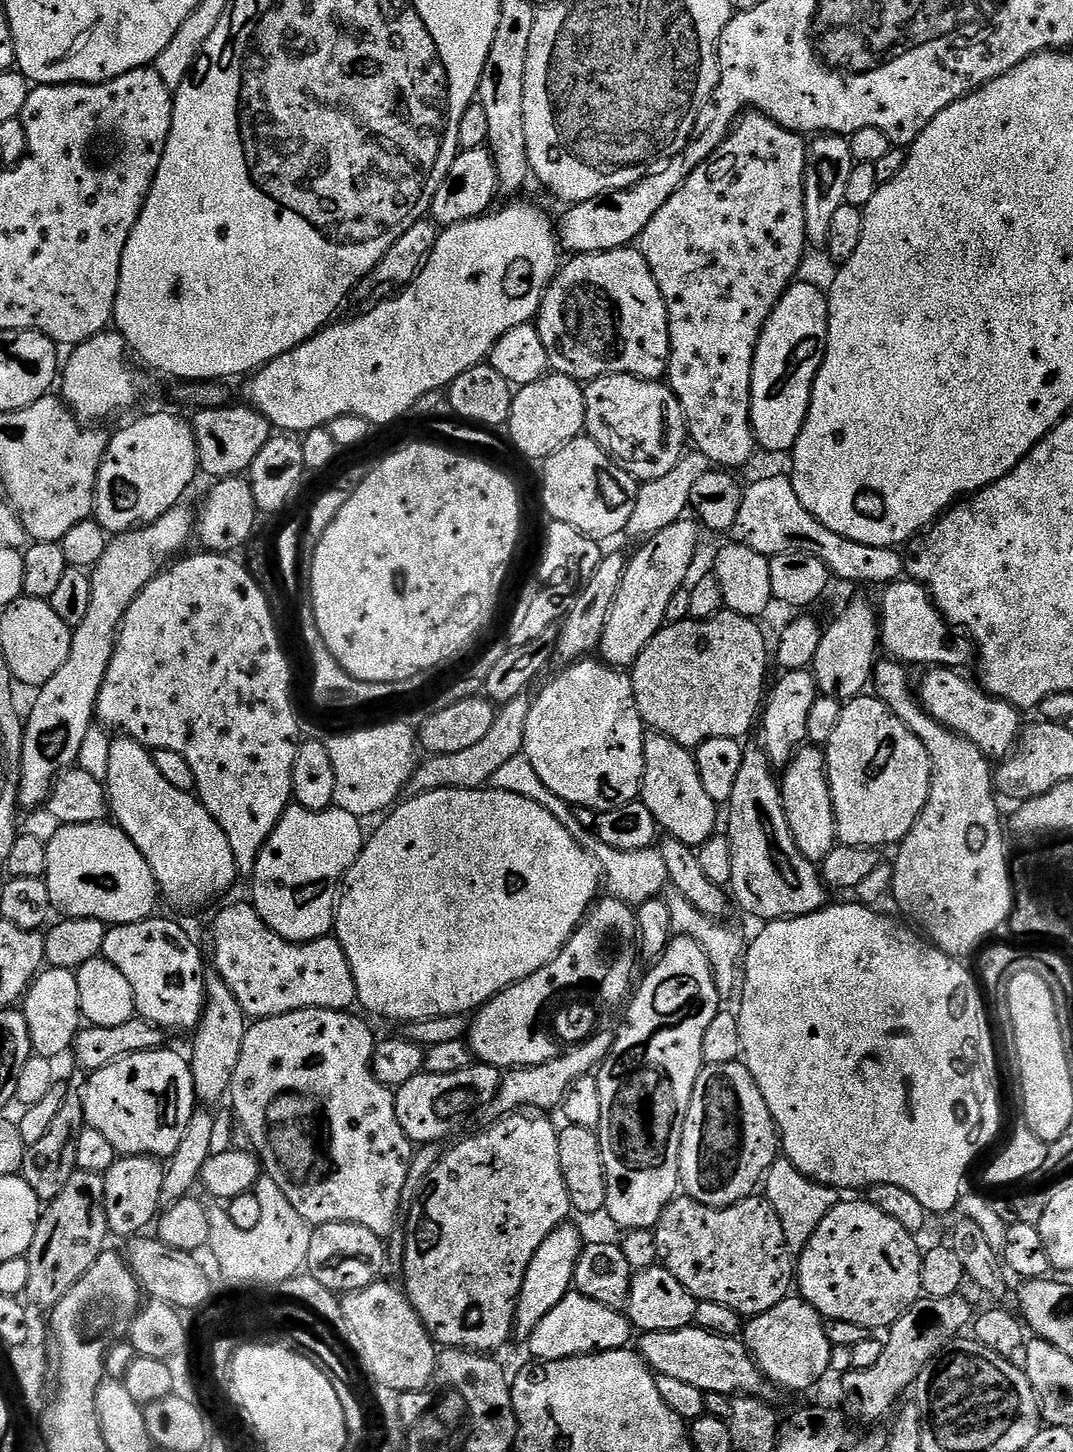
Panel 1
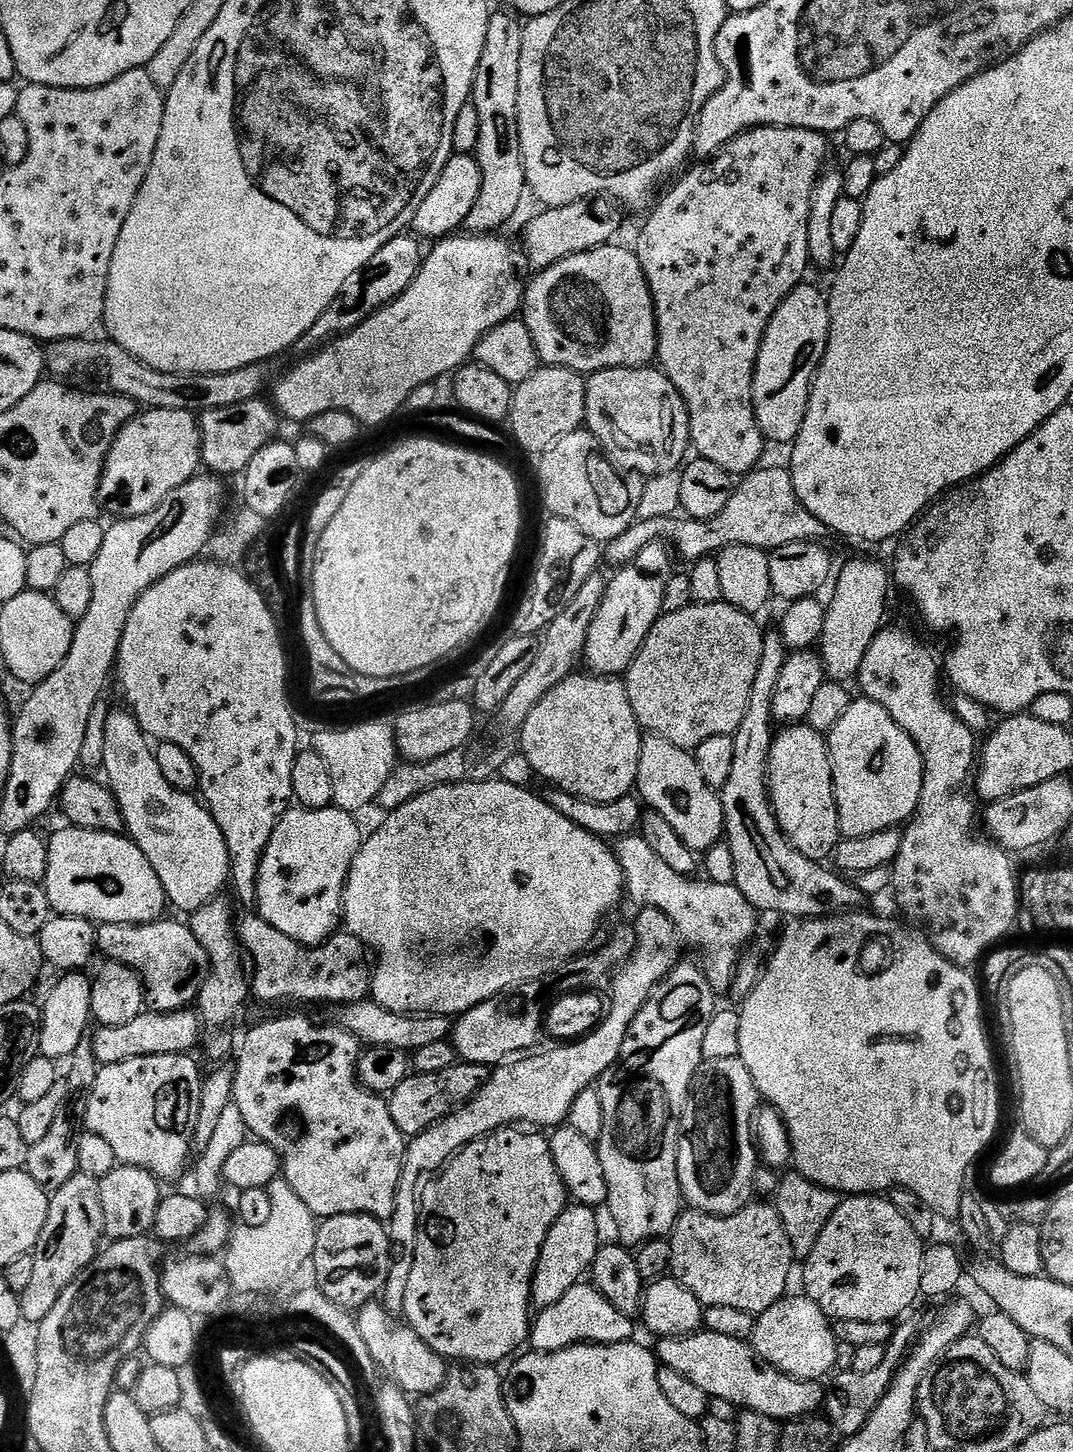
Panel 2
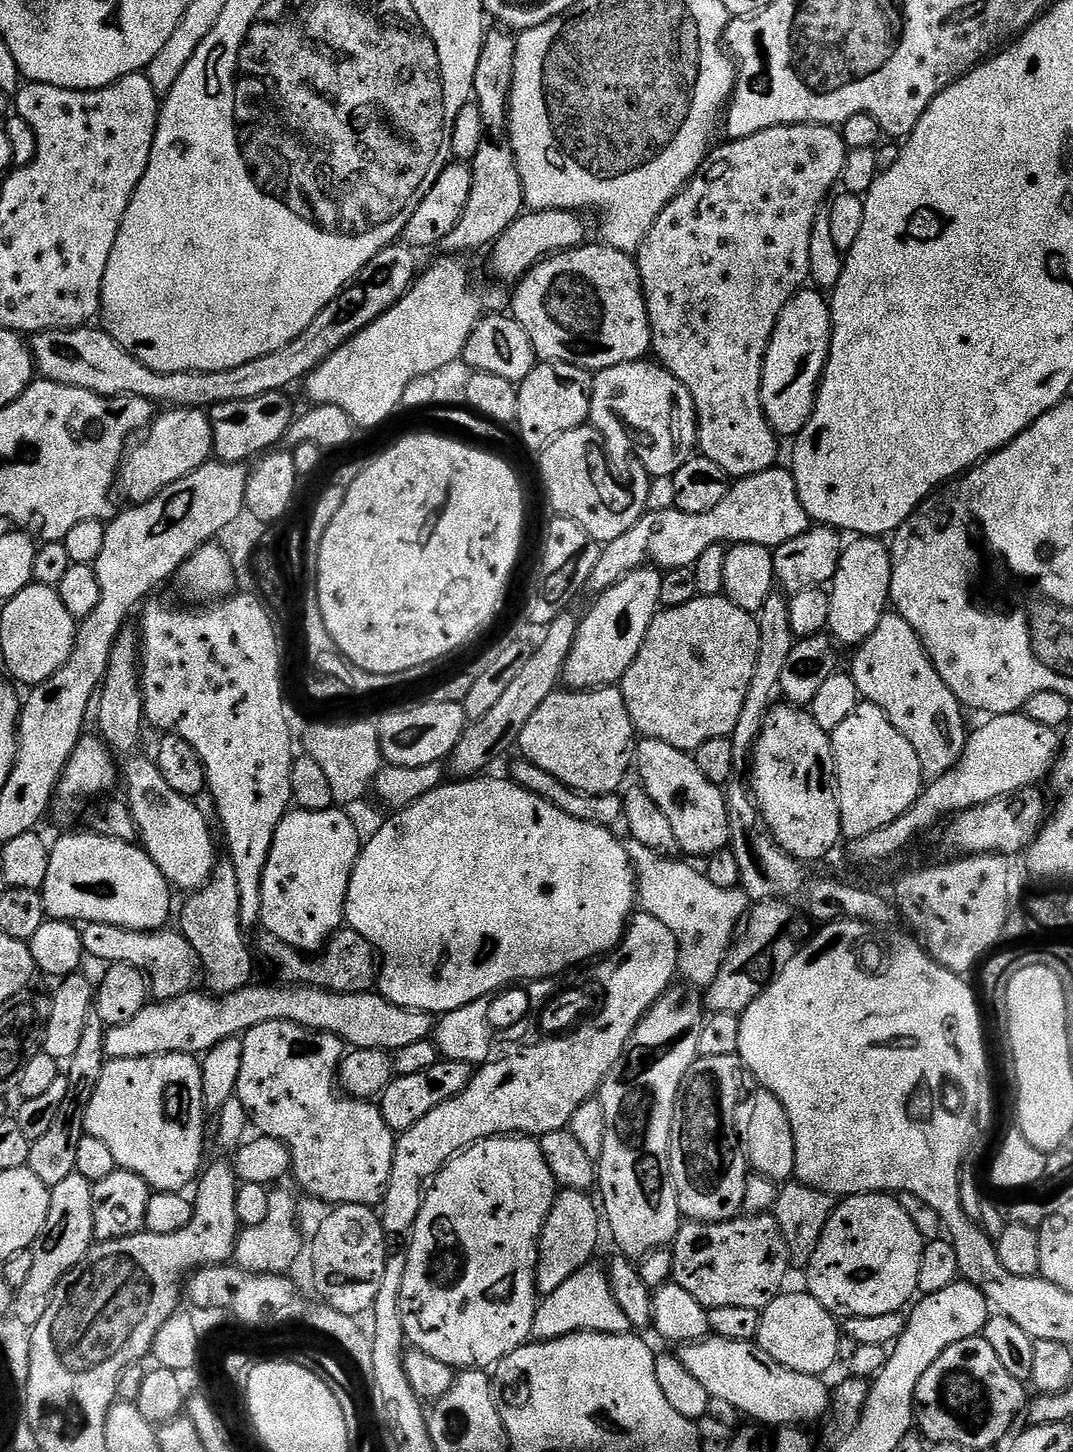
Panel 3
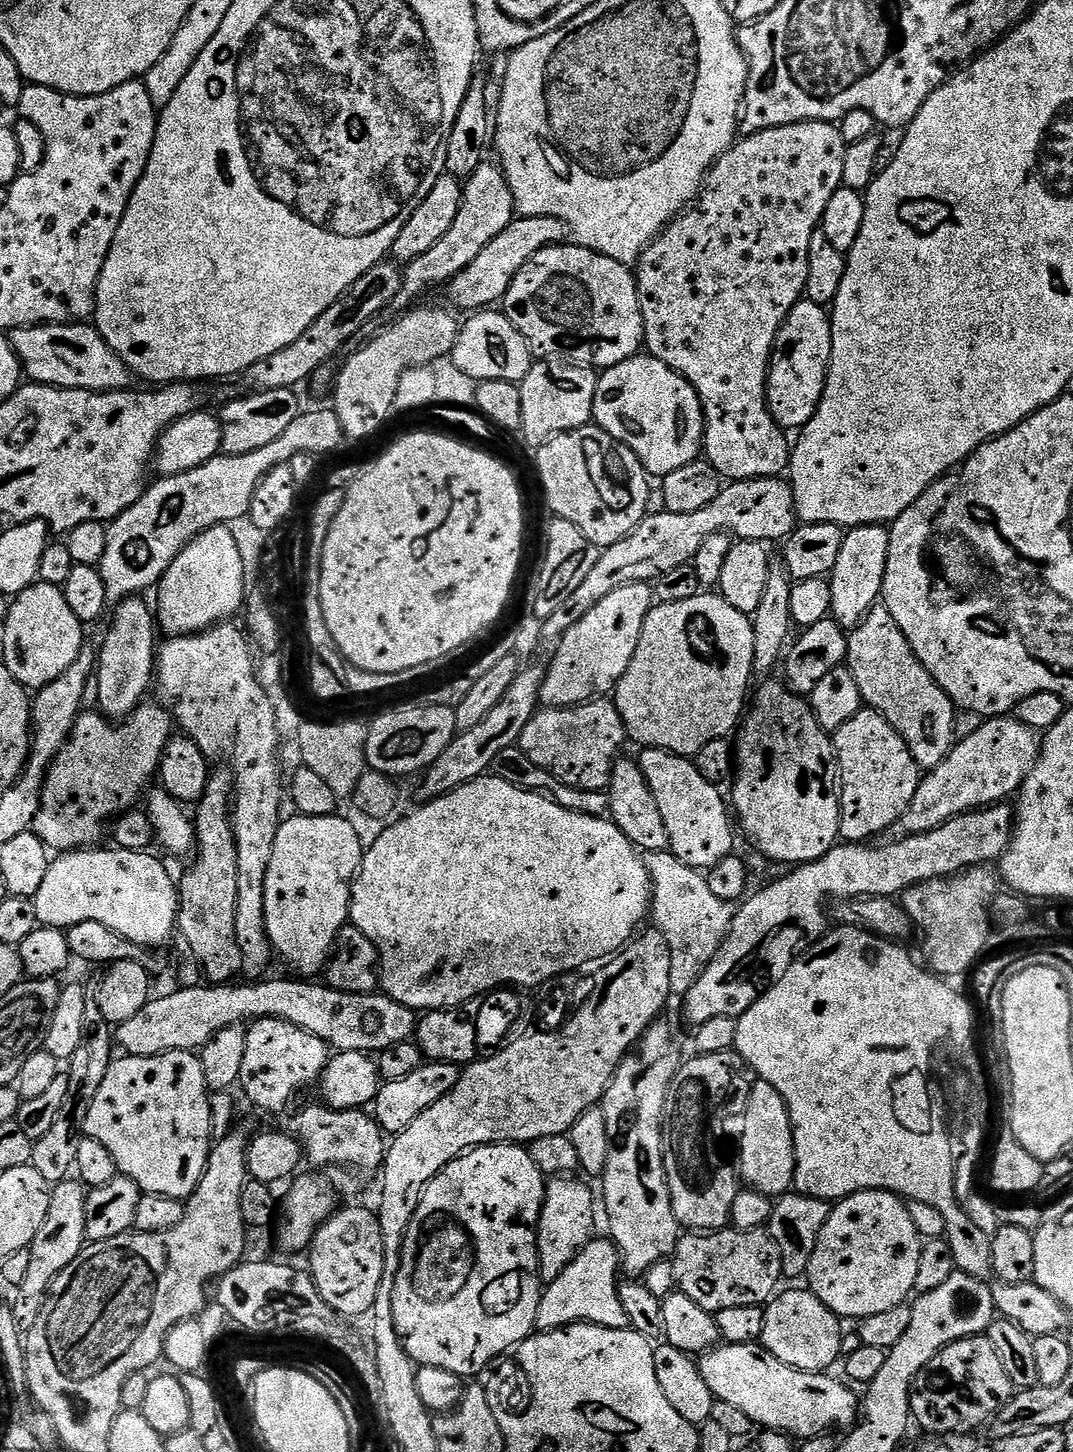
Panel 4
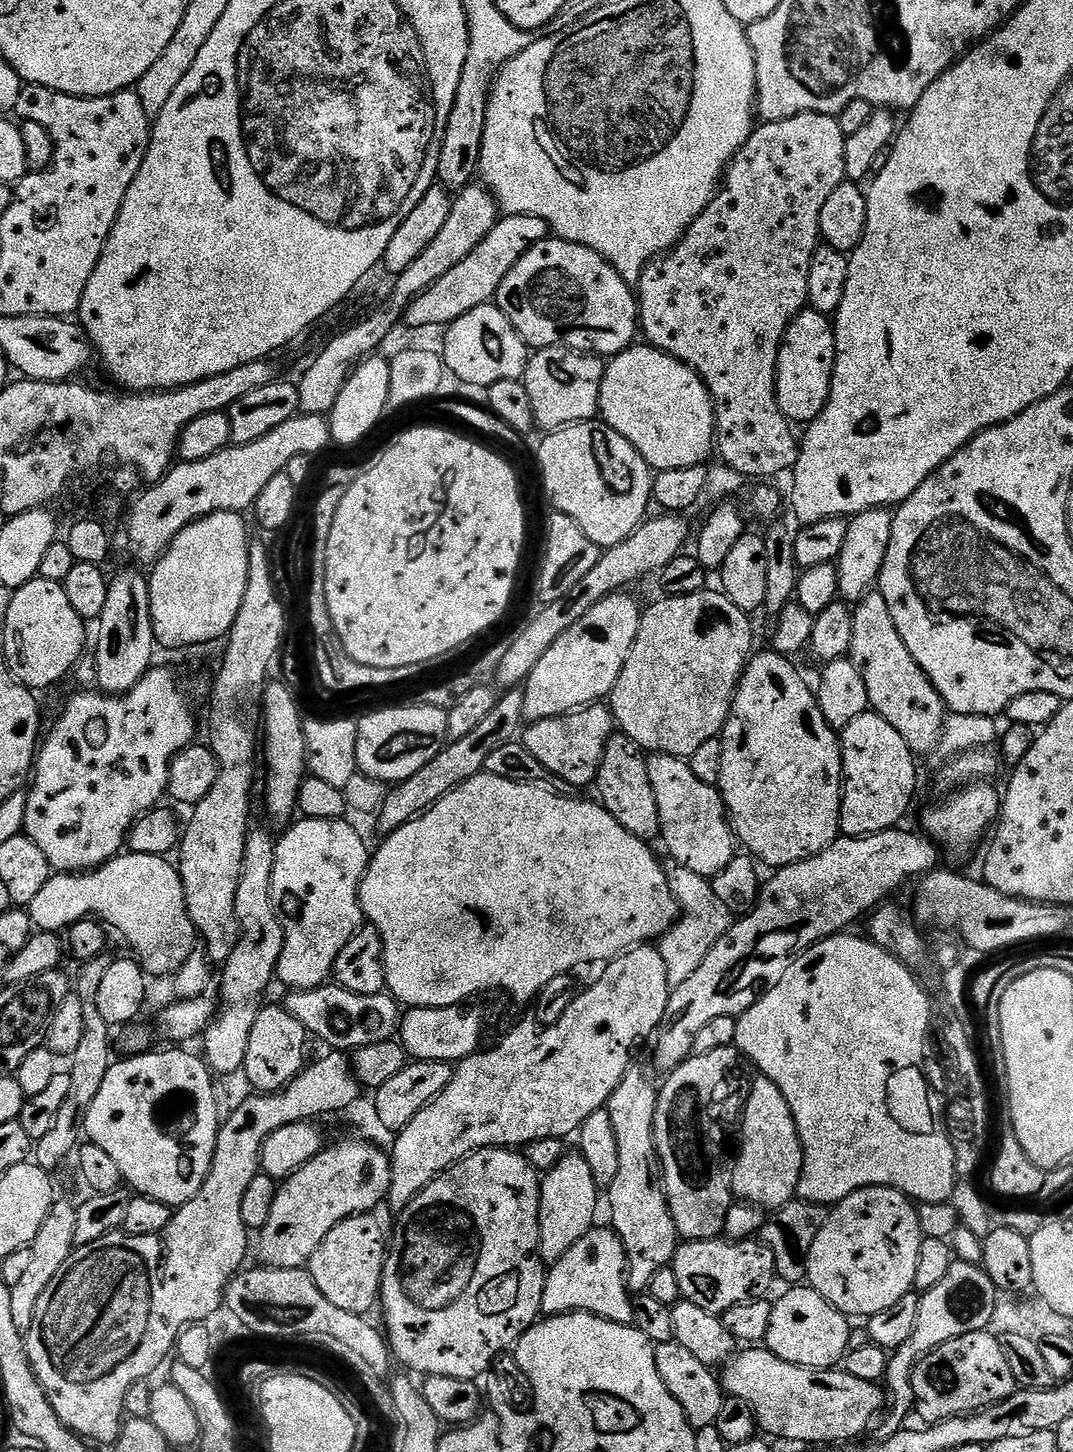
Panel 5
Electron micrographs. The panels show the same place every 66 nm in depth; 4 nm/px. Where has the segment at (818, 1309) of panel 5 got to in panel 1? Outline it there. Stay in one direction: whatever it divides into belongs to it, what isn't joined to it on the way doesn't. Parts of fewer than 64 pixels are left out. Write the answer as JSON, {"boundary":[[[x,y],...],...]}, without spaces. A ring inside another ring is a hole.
{"boundary":[[[789,1295],[770,1310],[751,1317],[743,1325],[742,1340],[748,1345],[752,1359],[764,1374],[764,1379],[792,1392],[812,1388],[830,1372],[832,1343],[826,1338],[824,1317],[799,1295]]]}

